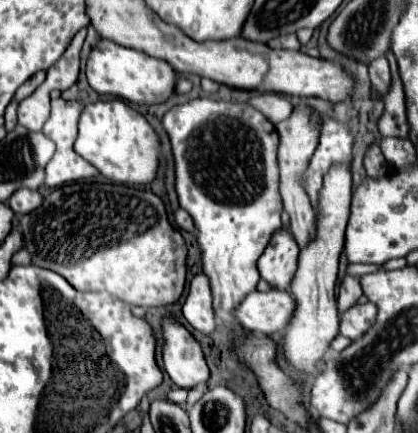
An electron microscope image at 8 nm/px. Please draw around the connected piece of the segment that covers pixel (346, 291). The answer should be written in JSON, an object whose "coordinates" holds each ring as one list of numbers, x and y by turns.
{"coordinates":[[347,275,343,279,343,283,341,283,341,287,339,287,339,297,337,297,337,311,339,311,339,315,345,313,347,309,351,309,361,295,363,295,363,291,361,291,359,279]]}

